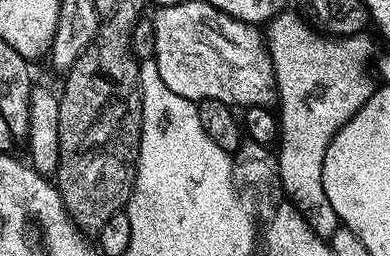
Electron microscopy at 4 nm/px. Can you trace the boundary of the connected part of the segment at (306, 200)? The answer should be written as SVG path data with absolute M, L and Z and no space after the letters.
M282 95L277 99L277 105L281 107L280 149L277 149L281 185L288 193L293 207L311 225L312 231L317 236L328 239L337 231L341 222L335 209L331 209L331 201L323 189L323 157L326 156L326 150L337 131L321 127L321 107L293 107L293 95Z

